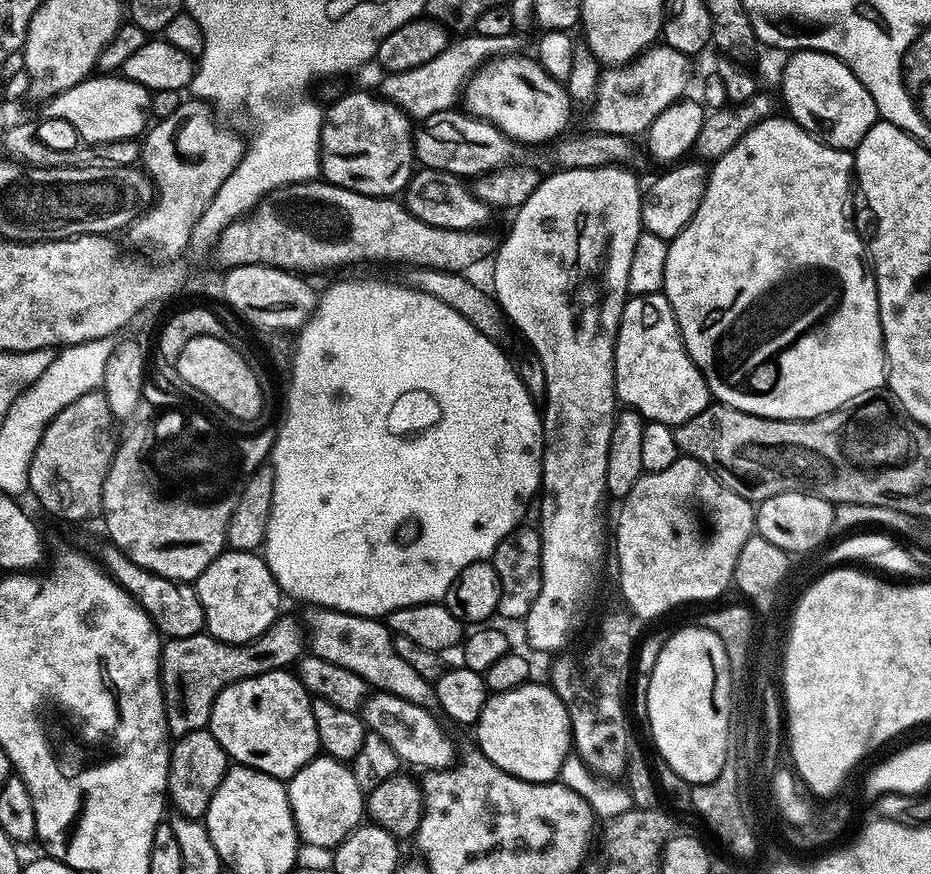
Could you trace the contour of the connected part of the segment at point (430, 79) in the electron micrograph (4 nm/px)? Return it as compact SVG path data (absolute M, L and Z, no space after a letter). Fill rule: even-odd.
M464 34L453 39L438 54L438 58L430 58L430 62L422 62L422 66L414 66L410 70L402 70L385 75L383 99L396 105L405 116L416 122L423 122L453 107L452 104L461 97L462 89L472 73L482 64L497 56L507 56L521 51L519 35L513 34L502 38L486 38L475 34Z

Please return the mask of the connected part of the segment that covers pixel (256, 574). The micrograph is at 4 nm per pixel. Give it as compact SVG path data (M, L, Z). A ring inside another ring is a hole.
M225 550L202 570L194 587L202 602L207 635L231 644L245 644L258 638L281 615L282 593L263 555Z

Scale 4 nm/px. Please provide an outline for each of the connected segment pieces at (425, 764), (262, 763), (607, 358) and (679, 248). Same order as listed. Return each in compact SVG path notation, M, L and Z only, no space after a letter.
M379 690L369 695L362 709L362 719L367 731L377 732L382 738L386 738L400 761L405 765L413 764L419 770L447 768L454 760L452 744L432 715L429 709L414 702L406 702L406 698L398 698L394 694Z
M277 670L258 674L254 678L246 678L226 686L222 694L214 702L210 710L207 729L218 738L222 750L228 752L229 761L244 764L248 768L258 770L262 774L270 774L285 782L292 779L302 766L316 759L321 751L320 735L314 726L312 713L313 697L304 688L299 676L288 670Z
M624 166L606 168L564 168L557 170L553 176L545 175L539 186L526 198L526 202L515 209L512 229L505 240L499 241L494 253L492 264L491 291L501 310L510 321L511 327L516 328L528 339L527 347L536 352L542 360L542 367L546 374L546 396L542 405L542 419L544 421L544 461L540 475L540 552L604 552L602 542L602 498L606 496L606 462L610 450L610 434L616 421L618 401L616 398L616 371L614 370L614 350L616 349L616 335L622 318L624 304L629 298L628 279L630 278L630 262L634 262L634 250L638 246L638 238L642 231L640 222L640 202L642 199L642 184L636 181L632 172L627 172Z
M773 114L755 124L734 147L726 150L726 154L711 165L706 194L702 194L702 202L694 218L673 240L668 241L662 291L674 310L674 318L690 358L704 375L709 393L719 403L775 420L809 420L859 401L875 393L872 392L875 388L885 387L884 331L880 325L876 278L866 263L865 241L864 244L860 241L859 234L852 229L844 213L848 208L848 187L854 184L853 153L820 143L811 132L800 128L791 118L781 116Z

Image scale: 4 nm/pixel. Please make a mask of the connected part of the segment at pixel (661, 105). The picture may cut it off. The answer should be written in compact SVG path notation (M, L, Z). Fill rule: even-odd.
M665 44L645 49L627 64L608 66L596 81L596 95L591 101L592 124L597 133L627 138L647 133L654 118L668 105L681 99L690 80L691 59Z

